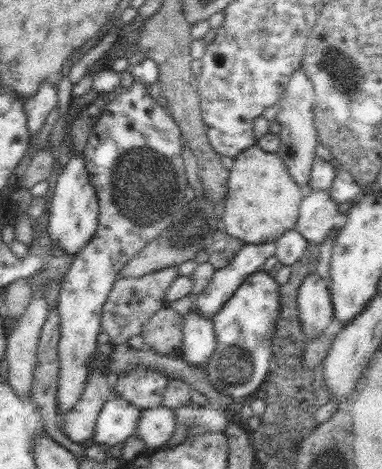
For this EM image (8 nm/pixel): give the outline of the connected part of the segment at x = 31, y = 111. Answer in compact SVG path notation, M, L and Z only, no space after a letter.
M44 83L38 91L38 94L25 104L27 126L31 136L38 134L43 129L45 120L57 108L57 93L57 87Z

